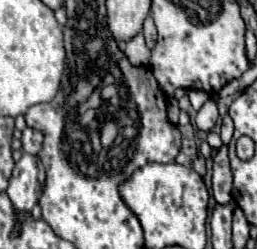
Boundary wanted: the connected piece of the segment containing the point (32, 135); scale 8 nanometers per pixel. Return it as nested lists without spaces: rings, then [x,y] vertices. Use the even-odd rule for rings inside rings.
[[[26,127],[26,129],[22,131],[22,151],[24,151],[24,153],[38,155],[40,147],[42,147],[42,133],[38,133],[36,129]]]

